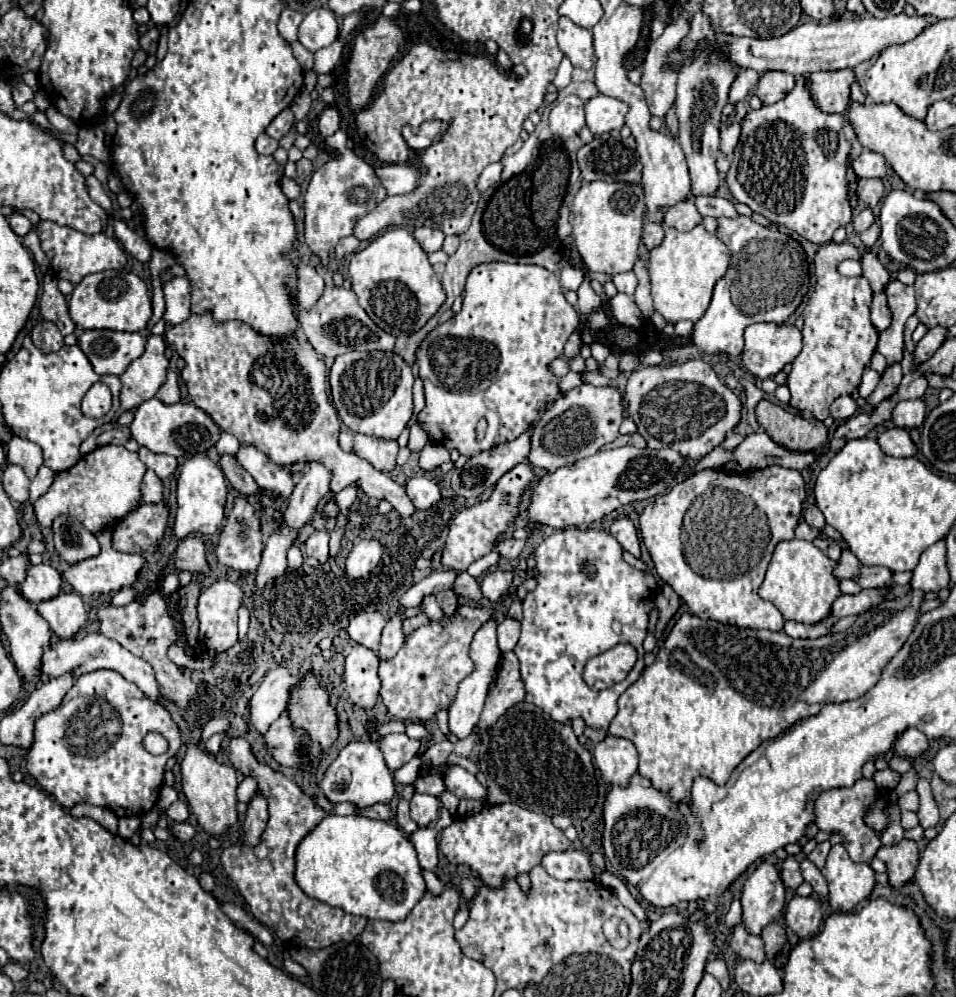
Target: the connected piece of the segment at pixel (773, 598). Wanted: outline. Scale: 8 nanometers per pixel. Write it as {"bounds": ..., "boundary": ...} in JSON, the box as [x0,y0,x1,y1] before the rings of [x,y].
{"bounds":[759,540,841,624],"boundary":[[[789,540],[777,544],[773,558],[767,568],[767,576],[759,588],[759,596],[763,600],[769,600],[777,606],[777,610],[783,614],[785,620],[797,620],[803,624],[815,624],[829,616],[831,604],[841,594],[839,592],[839,580],[833,578],[833,566],[823,550],[815,548],[811,542],[805,540]]]}

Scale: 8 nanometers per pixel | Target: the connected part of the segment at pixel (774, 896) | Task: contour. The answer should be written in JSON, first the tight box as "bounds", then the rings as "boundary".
{"bounds":[741,862,785,934],"boundary":[[[761,862],[747,878],[741,894],[743,924],[751,934],[759,934],[763,926],[775,922],[785,906],[785,886],[771,862]]]}

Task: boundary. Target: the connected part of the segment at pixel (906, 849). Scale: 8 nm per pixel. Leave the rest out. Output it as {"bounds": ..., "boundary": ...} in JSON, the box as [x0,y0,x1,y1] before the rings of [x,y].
{"bounds":[877,840,919,890],"boundary":[[[901,840],[897,846],[879,848],[877,858],[887,864],[889,884],[895,890],[901,890],[907,882],[913,880],[919,864],[919,848],[913,840]]]}

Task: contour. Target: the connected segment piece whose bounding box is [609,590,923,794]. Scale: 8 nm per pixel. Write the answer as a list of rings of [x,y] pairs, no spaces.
[[[909,590],[907,598],[883,600],[859,614],[851,628],[815,640],[789,638],[771,630],[727,626],[685,612],[659,648],[655,662],[621,694],[619,714],[611,722],[609,734],[635,744],[639,752],[639,774],[647,776],[655,788],[681,794],[689,790],[697,776],[709,776],[715,784],[725,784],[747,754],[761,742],[777,738],[795,722],[809,718],[813,706],[841,704],[869,692],[881,678],[881,668],[889,664],[913,632],[921,598],[923,592]]]

